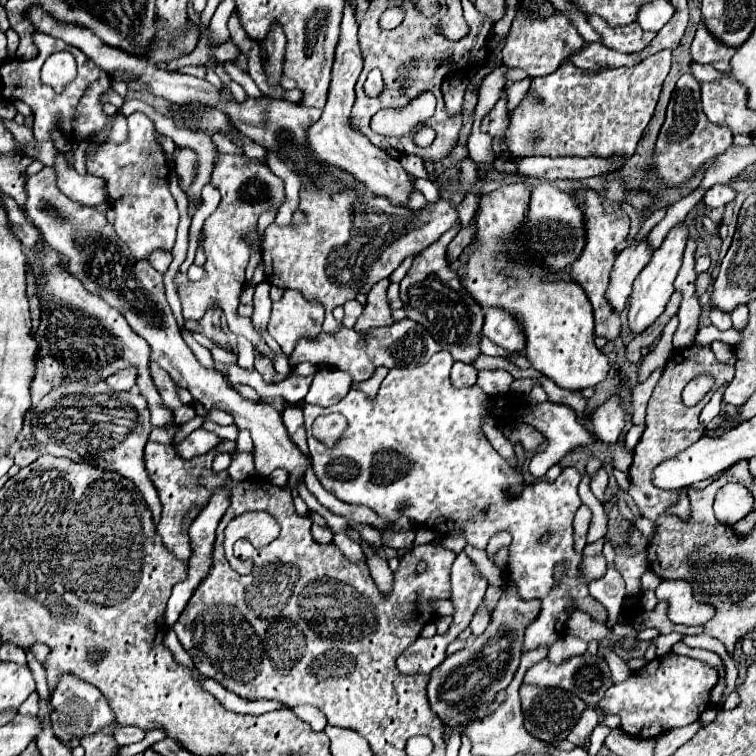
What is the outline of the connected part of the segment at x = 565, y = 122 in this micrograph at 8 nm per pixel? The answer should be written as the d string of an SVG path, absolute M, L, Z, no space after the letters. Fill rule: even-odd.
M659 51L643 59L635 67L617 67L617 69L599 69L587 71L575 67L571 61L565 61L557 73L535 77L523 101L511 113L511 125L505 135L505 143L511 149L513 157L527 155L549 155L549 157L613 157L617 161L629 159L637 143L653 117L655 105L659 101L661 85L671 67L671 51Z

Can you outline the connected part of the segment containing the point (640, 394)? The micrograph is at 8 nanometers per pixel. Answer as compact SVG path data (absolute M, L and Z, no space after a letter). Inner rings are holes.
M655 369L655 371L647 377L647 381L639 383L639 385L633 389L633 399L631 399L631 403L633 403L633 417L631 417L631 419L633 419L635 425L645 425L647 403L649 403L649 399L651 399L651 393L653 393L653 389L655 389L661 373L663 373L663 369Z

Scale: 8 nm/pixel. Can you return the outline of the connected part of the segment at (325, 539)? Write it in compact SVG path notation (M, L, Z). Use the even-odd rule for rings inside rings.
M314 522L311 533L318 543L327 544L333 541L334 533L330 527L324 527Z

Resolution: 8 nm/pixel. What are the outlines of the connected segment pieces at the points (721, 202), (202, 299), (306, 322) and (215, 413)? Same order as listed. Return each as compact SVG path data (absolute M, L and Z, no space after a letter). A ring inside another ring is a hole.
M716 184L706 192L703 201L709 208L724 207L735 199L736 193L727 185Z
M217 153L217 163L211 173L211 185L219 189L221 203L219 207L205 219L203 223L203 237L199 245L203 247L207 255L205 271L207 277L201 281L191 282L186 274L178 273L175 277L177 293L181 305L183 305L183 317L185 319L201 319L205 309L211 303L219 303L227 320L228 328L236 335L243 335L254 346L259 347L265 353L272 364L275 354L266 342L255 333L250 318L239 318L237 301L243 283L245 283L245 267L249 265L251 247L247 243L247 233L257 229L257 221L263 211L279 209L285 203L285 183L281 177L277 177L267 163L261 163L257 159L249 159L247 155L225 155Z
M285 291L279 301L273 303L267 331L289 355L295 347L295 339L303 335L319 335L323 325L323 307L307 301L297 291Z
M219 409L210 410L207 419L220 426L228 426L234 422L232 415Z

